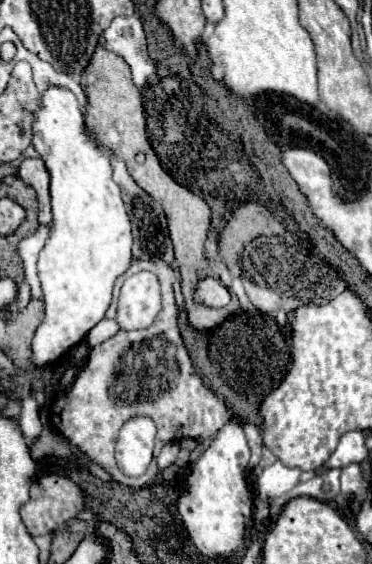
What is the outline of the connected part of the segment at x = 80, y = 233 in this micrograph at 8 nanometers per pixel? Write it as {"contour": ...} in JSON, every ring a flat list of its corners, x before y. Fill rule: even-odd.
{"contour":[[50,86,40,96,40,110,34,114,32,146,40,152,50,174,52,196,52,228,44,250,38,260,38,276,44,290,46,316,32,338,32,360,46,364,58,360,66,350,78,344,88,330,104,318,110,306,112,286,120,274,124,274,132,262,132,226,122,202,118,184,112,180,112,156,114,152,104,148,86,126,86,112,80,108,76,96,62,86]]}

